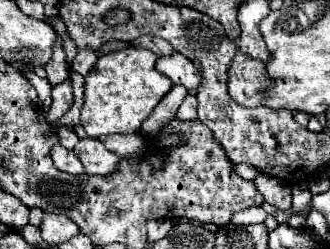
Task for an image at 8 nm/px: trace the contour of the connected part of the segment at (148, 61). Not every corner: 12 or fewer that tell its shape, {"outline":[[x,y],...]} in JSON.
{"outline":[[156,54],[98,58],[84,84],[90,138],[134,134],[170,78]]}

